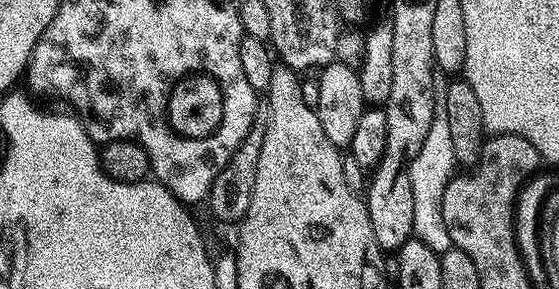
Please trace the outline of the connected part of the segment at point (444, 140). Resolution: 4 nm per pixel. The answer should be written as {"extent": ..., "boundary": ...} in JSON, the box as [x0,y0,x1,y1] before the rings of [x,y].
{"extent":[407,90,457,254],"boundary":[[[442,90],[436,91],[433,114],[433,126],[429,126],[425,146],[421,146],[417,158],[413,158],[413,162],[407,167],[407,177],[409,186],[413,186],[414,239],[425,242],[429,250],[442,254],[449,251],[453,245],[449,238],[449,230],[445,226],[441,202],[445,198],[445,186],[449,186],[451,177],[457,172],[453,141],[449,135],[449,122],[445,111],[445,94]]]}

